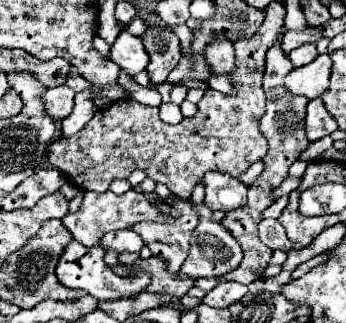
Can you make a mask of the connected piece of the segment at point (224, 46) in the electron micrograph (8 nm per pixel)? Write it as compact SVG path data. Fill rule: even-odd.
M218 36L212 44L206 46L206 62L210 62L212 74L224 74L228 76L234 68L234 48L232 42L224 36Z

